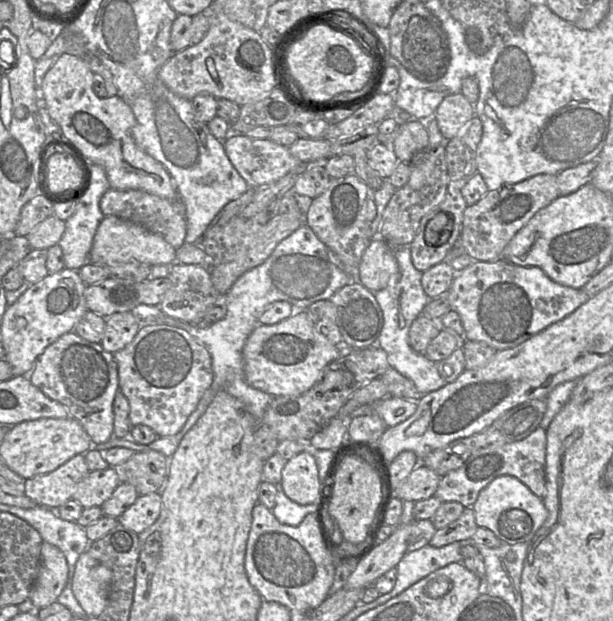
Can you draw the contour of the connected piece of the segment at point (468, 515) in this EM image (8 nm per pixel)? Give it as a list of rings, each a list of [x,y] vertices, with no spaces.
[[[465,507],[457,520],[436,531],[429,545],[442,547],[455,541],[470,541],[477,527],[473,508]]]

